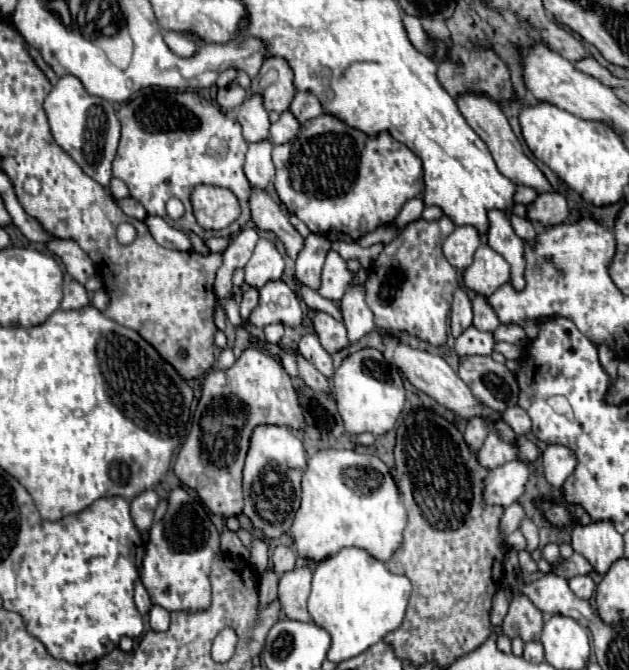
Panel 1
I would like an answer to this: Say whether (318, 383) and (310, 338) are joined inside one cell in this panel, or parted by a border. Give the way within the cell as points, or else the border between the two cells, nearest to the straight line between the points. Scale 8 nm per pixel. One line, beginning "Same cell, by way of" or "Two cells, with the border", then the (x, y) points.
Two cells, with the border (298, 350), (309, 363), (315, 366), (317, 371), (320, 371), (326, 378), (331, 379)

